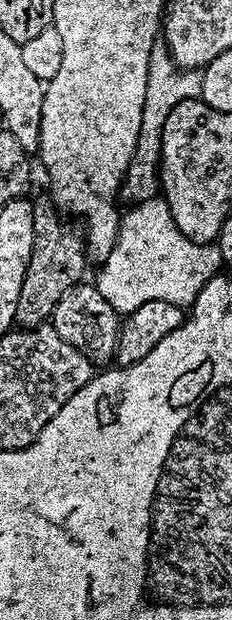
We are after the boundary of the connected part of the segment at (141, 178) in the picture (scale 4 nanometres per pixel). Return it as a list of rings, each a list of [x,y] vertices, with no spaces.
[[[157,45],[150,53],[150,65],[146,77],[146,105],[142,109],[142,129],[138,137],[138,145],[134,149],[134,157],[124,174],[124,182],[120,185],[119,198],[128,199],[129,204],[141,203],[157,198],[160,191],[160,150],[162,149],[162,129],[166,125],[166,117],[170,117],[170,109],[187,99],[200,98],[202,81],[201,72],[196,69],[181,69],[172,61],[172,54],[167,47]]]

